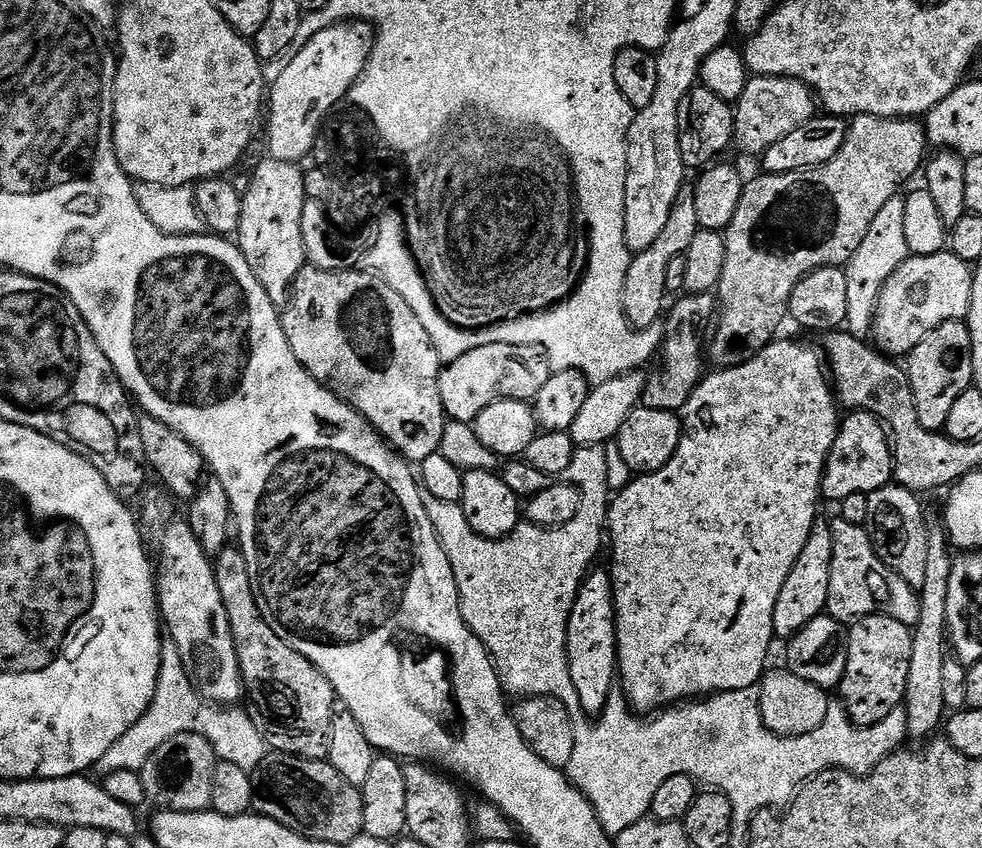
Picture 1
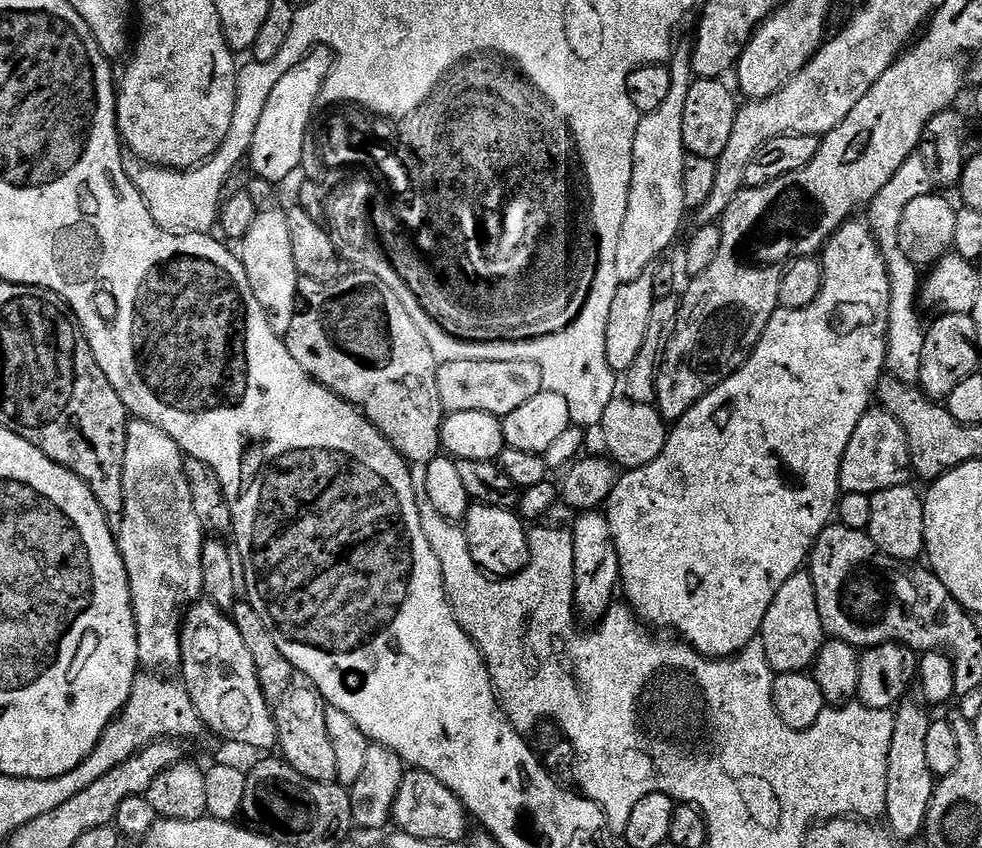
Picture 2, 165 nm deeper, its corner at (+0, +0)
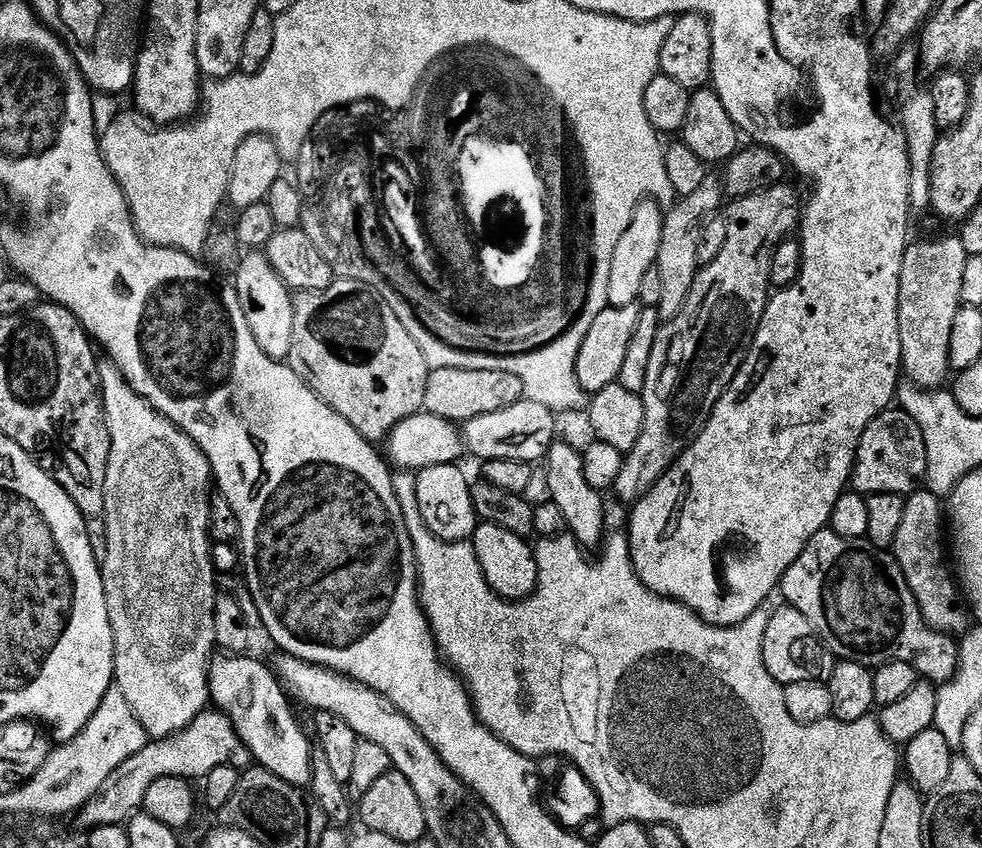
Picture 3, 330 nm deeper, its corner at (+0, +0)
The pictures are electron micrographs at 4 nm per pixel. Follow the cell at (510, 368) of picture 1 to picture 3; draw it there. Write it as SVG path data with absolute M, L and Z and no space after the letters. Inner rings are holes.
M431 369L426 382L423 411L431 416L453 422L473 420L482 414L494 414L506 406L514 406L525 399L522 378L499 370L438 370Z

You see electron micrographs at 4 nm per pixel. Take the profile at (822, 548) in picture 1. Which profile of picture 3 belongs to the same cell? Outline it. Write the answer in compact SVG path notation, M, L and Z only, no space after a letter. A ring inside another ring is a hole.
M782 606L769 615L766 638L762 642L762 658L766 662L766 670L770 670L772 677L782 685L827 682L837 663L814 626L810 626L810 618L789 606Z

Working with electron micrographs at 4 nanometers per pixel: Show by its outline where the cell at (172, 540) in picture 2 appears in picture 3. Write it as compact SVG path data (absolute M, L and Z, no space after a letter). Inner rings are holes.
M111 362L100 365L100 389L104 395L104 417L110 430L110 462L106 466L106 514L104 515L104 532L108 536L106 558L102 562L100 573L104 579L106 606L110 614L110 626L114 630L114 662L116 663L115 687L122 690L130 710L142 722L152 740L165 740L168 736L176 736L186 731L200 714L209 707L208 667L217 651L214 638L214 606L218 589L216 589L216 568L212 565L212 548L214 541L208 531L210 514L212 513L212 497L214 481L212 467L193 440L188 437L174 422L166 419L158 410L154 410L126 382L120 369Z

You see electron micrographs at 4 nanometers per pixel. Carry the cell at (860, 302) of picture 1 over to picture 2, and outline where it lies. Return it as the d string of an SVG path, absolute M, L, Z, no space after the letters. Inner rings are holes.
M923 155L912 156L894 174L894 178L876 196L870 205L872 212L871 225L874 235L880 241L880 251L888 264L888 277L890 278L890 323L888 324L888 362L887 371L897 376L902 382L916 384L922 370L922 348L924 346L925 321L920 321L920 312L916 309L916 291L921 291L922 280L916 277L917 265L910 262L910 258L900 248L900 227L902 214L906 214L906 206L914 202L914 198L933 195L932 180L934 181L934 168L922 158Z

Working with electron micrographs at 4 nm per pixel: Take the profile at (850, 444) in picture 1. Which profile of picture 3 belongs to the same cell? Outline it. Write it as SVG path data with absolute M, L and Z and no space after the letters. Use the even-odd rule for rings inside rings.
M893 406L866 426L866 434L862 434L862 442L858 442L850 484L855 491L868 496L898 494L907 498L921 491L927 469L926 438L922 438L918 422L914 422L903 408Z

